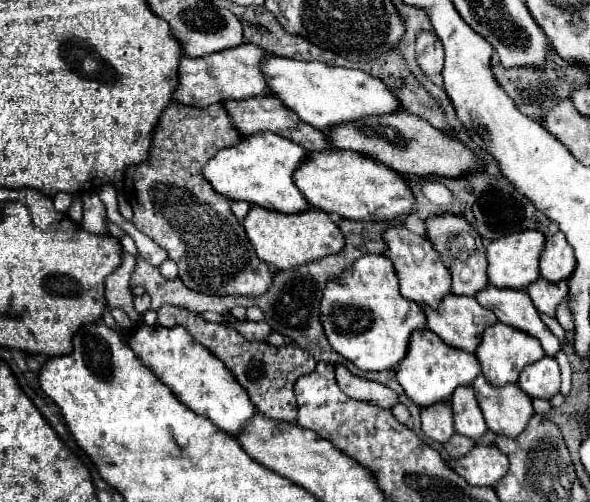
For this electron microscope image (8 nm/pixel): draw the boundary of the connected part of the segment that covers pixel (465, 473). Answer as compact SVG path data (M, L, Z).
M474 446L472 452L468 452L466 456L456 460L454 470L462 478L466 478L466 482L472 486L494 486L494 484L498 484L498 480L502 480L502 476L506 476L508 466L510 466L508 458L496 446Z

